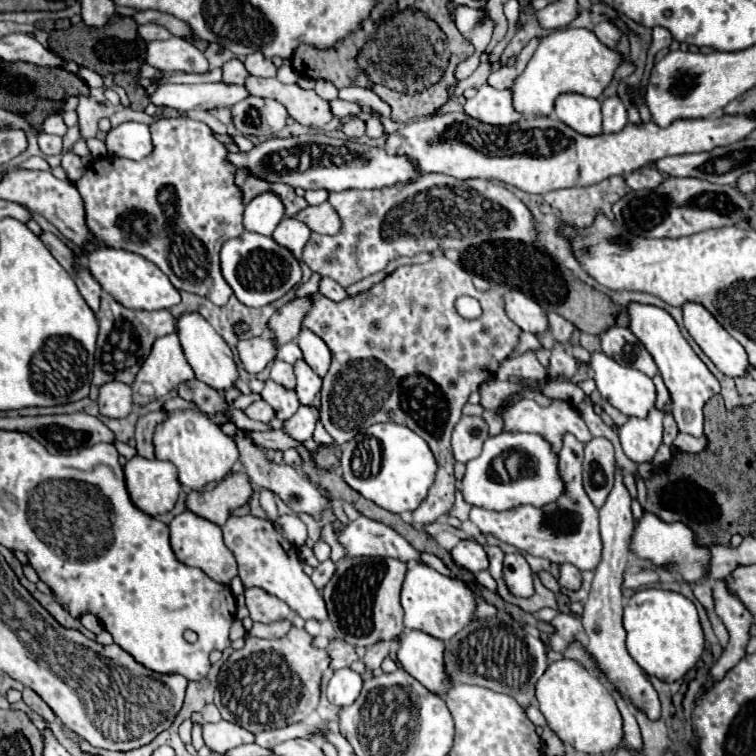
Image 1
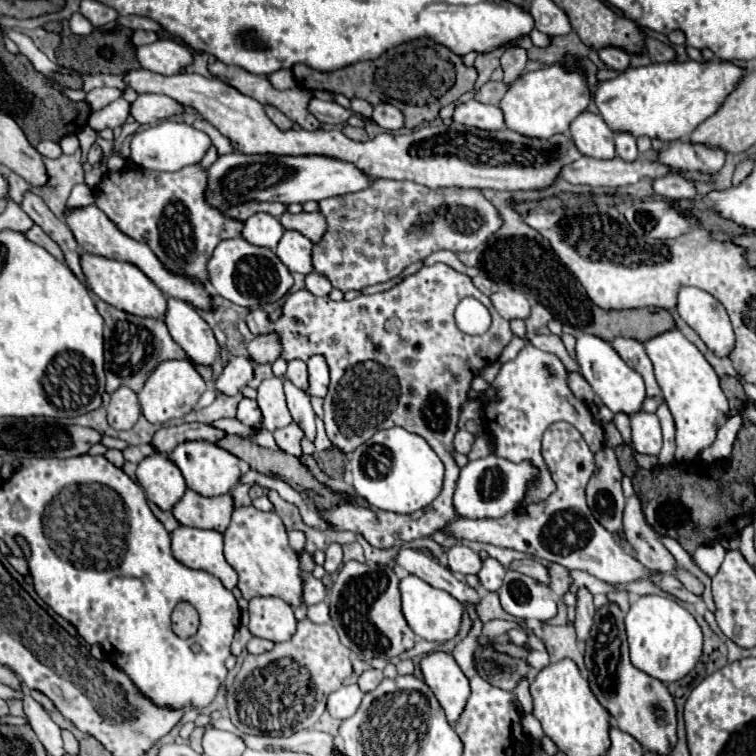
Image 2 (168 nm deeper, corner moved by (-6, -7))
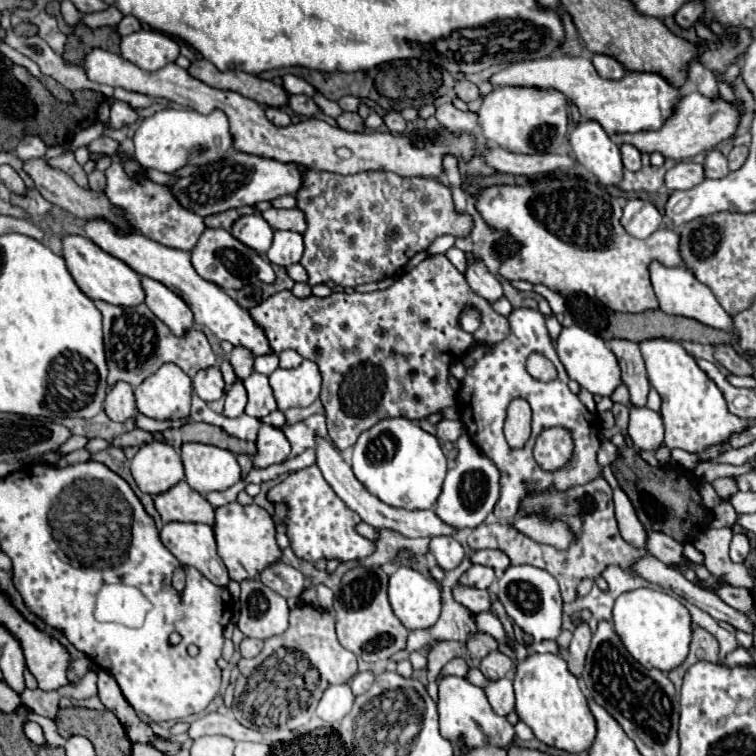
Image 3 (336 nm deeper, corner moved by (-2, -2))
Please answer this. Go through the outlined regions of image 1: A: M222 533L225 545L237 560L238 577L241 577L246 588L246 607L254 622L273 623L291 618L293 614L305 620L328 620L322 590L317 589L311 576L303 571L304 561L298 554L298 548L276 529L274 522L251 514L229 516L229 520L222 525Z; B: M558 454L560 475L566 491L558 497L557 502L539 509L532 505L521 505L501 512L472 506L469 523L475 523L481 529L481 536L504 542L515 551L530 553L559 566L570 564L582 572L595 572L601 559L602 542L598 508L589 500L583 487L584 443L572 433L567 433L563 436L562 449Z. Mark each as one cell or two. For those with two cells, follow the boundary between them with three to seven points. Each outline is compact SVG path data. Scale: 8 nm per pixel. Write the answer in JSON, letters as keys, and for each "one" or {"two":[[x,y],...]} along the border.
{"A":{"two":[[246,588],[259,587],[278,596],[293,613]]},"B":"one"}

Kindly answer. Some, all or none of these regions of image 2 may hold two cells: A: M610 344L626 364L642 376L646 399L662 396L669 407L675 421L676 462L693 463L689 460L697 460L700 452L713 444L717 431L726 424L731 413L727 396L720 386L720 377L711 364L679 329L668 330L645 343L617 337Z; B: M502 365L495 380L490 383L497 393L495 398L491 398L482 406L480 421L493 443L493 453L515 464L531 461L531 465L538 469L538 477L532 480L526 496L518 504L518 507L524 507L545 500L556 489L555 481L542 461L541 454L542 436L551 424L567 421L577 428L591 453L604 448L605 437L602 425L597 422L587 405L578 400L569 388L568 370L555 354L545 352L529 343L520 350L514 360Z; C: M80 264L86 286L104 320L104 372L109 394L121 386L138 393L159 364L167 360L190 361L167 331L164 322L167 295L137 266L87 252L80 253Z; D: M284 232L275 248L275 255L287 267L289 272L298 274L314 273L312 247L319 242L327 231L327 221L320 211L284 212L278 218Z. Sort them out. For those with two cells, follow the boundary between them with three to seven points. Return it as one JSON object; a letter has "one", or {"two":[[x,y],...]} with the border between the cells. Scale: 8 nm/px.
{"A":{"two":[[643,343],[644,352],[651,363],[654,378],[661,395]]},"B":"one","C":{"two":[[94,297],[98,297],[134,315],[163,319]]},"D":{"two":[[284,230],[292,229],[298,231],[313,243]]}}

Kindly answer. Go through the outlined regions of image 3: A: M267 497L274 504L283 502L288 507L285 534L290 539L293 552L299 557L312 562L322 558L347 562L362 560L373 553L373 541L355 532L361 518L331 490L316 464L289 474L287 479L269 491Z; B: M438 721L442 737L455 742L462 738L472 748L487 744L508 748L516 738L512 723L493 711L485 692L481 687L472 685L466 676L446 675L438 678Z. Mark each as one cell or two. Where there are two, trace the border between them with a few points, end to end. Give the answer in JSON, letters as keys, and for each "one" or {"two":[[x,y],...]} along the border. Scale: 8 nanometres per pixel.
{"A":"one","B":"one"}

